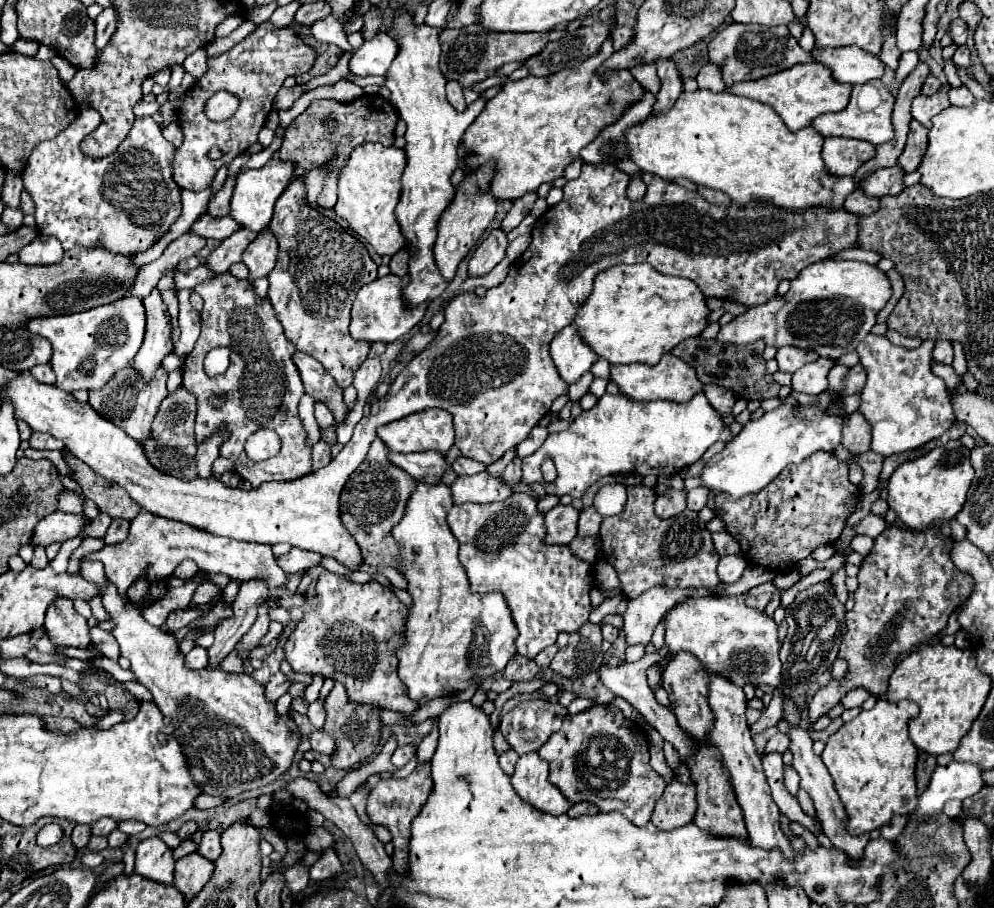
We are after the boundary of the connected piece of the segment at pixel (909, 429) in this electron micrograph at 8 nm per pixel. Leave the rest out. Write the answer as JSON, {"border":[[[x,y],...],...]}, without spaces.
{"border":[[[869,334],[857,346],[859,362],[865,366],[867,382],[861,390],[859,412],[871,424],[871,452],[883,458],[903,454],[939,438],[955,422],[951,394],[945,380],[931,372],[931,350],[935,342],[923,342],[915,350],[893,346],[885,336]]]}

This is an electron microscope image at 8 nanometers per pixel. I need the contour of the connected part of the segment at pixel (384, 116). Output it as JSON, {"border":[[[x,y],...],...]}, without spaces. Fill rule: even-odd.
{"border":[[[363,94],[361,98],[353,100],[351,104],[341,104],[335,100],[313,100],[311,106],[299,114],[291,126],[285,132],[283,144],[279,148],[279,158],[285,162],[313,162],[313,166],[321,166],[323,162],[327,162],[331,158],[331,152],[337,152],[337,160],[333,162],[333,170],[327,176],[325,188],[321,192],[321,196],[317,198],[317,204],[323,208],[333,208],[337,202],[337,176],[339,176],[339,168],[345,164],[345,160],[349,158],[351,150],[355,146],[361,146],[365,142],[381,142],[381,144],[393,144],[393,130],[395,130],[395,122],[397,122],[397,110],[383,100],[377,94]],[[333,116],[339,122],[339,128],[335,130],[325,130],[321,120]]]}

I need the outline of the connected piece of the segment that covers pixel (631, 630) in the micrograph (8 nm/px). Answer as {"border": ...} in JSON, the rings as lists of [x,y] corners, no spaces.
{"border":[[[655,586],[641,594],[637,600],[629,600],[629,606],[623,614],[623,634],[627,646],[643,644],[647,646],[651,642],[651,634],[655,626],[661,620],[661,614],[665,614],[677,600],[686,597],[709,596],[707,590],[701,588],[686,588],[667,590],[663,586]]]}

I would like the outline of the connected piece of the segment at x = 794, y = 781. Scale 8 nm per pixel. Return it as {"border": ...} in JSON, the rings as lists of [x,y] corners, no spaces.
{"border":[[[785,766],[785,788],[795,796],[797,790],[799,790],[799,778],[797,778],[797,772],[793,770],[793,766]]]}

